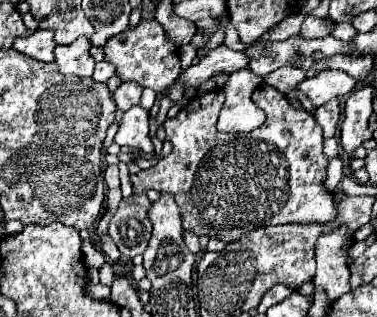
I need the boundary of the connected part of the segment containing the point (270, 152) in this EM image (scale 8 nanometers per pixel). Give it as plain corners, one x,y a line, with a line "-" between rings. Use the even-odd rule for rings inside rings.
259,84
253,92
253,102
265,112
265,124
247,134
225,134
215,126
219,116
219,94
223,94
219,88
207,94
195,94
177,116
165,120
165,132
173,144
173,152
149,170
141,170
137,176
131,174
133,194
143,194
145,190
169,192
181,210
185,230
193,230
197,236
219,238
223,242
235,242
259,226
287,222
325,224
333,220
337,214
335,200
325,188
327,156
323,154
323,132
315,118
305,108
293,108
287,102
287,96
279,90

